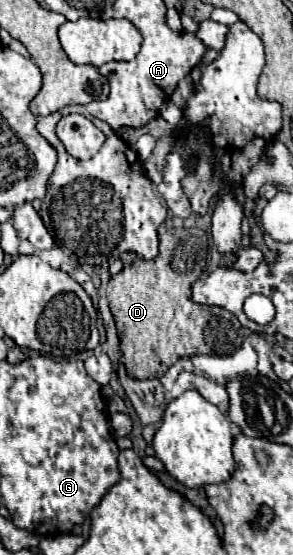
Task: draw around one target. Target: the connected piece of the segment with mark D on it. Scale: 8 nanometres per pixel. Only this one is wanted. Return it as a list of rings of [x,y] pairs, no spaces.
[[[197,227],[167,229],[159,237],[159,253],[165,255],[125,265],[121,273],[111,277],[107,289],[121,351],[127,359],[125,367],[133,379],[161,377],[177,359],[197,355],[203,349],[203,329],[211,317],[209,305],[191,301],[191,287],[199,279],[203,261],[207,259],[205,231]]]

